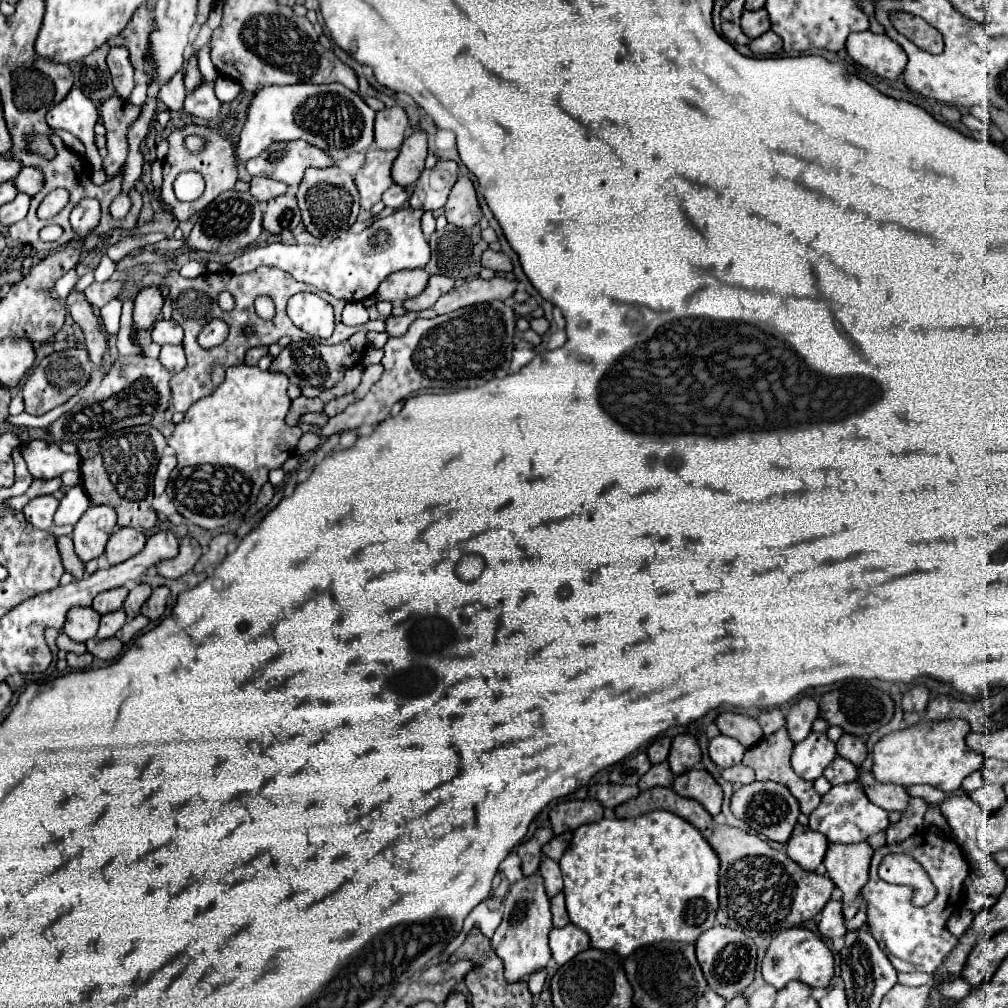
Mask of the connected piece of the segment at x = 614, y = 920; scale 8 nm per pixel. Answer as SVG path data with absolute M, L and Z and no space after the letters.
M650 811L634 819L602 819L598 823L580 825L560 859L570 921L590 935L594 949L614 951L622 959L642 945L660 941L696 943L704 931L714 927L718 909L718 869L720 861L700 831L668 811Z

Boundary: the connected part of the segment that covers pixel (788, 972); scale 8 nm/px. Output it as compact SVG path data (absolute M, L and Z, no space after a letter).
M792 927L782 931L770 943L762 959L762 977L776 989L782 989L790 981L802 981L808 987L828 987L834 975L834 957L820 937L802 927Z

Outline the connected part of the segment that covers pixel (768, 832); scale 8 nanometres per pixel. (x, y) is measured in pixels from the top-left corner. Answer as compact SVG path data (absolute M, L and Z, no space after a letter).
M754 781L754 783L748 783L748 785L740 787L738 791L734 791L734 795L730 799L730 811L734 813L734 817L748 823L756 833L762 833L768 839L778 841L778 843L786 843L790 839L796 819L800 815L796 797L784 785L772 783L772 781L764 781L764 783Z

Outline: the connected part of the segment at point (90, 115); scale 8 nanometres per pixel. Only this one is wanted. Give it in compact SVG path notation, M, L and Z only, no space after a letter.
M70 91L68 97L48 113L48 125L76 135L86 147L86 159L94 171L102 169L102 157L94 145L94 125L98 123L96 105L80 91Z

